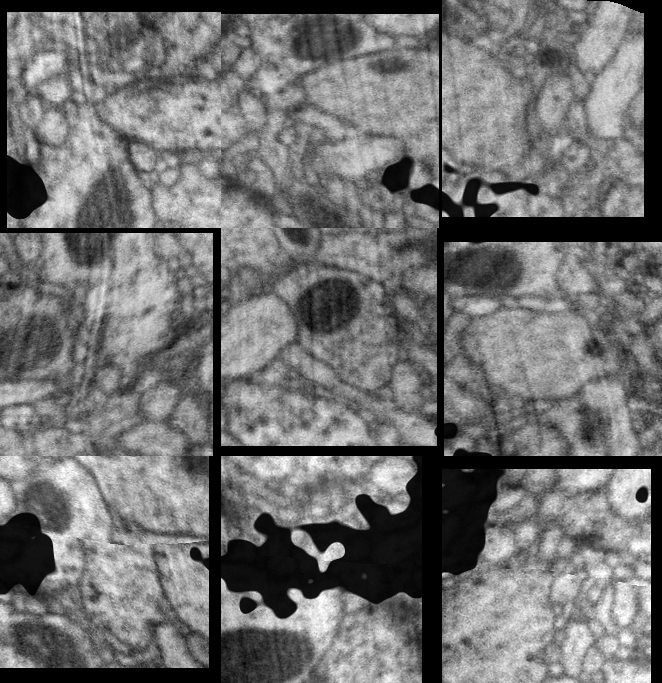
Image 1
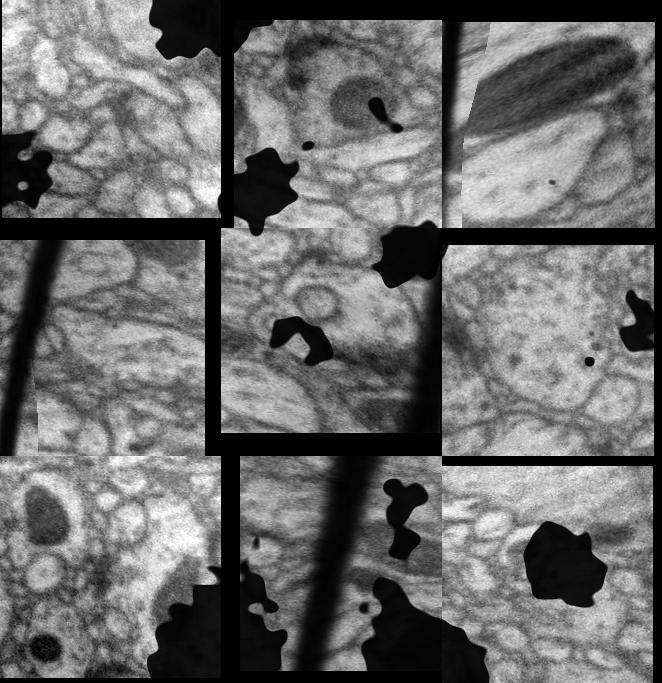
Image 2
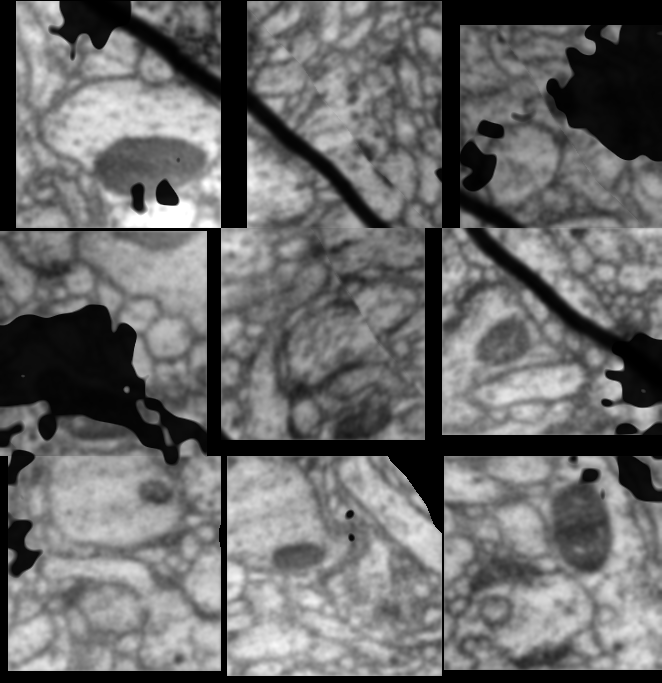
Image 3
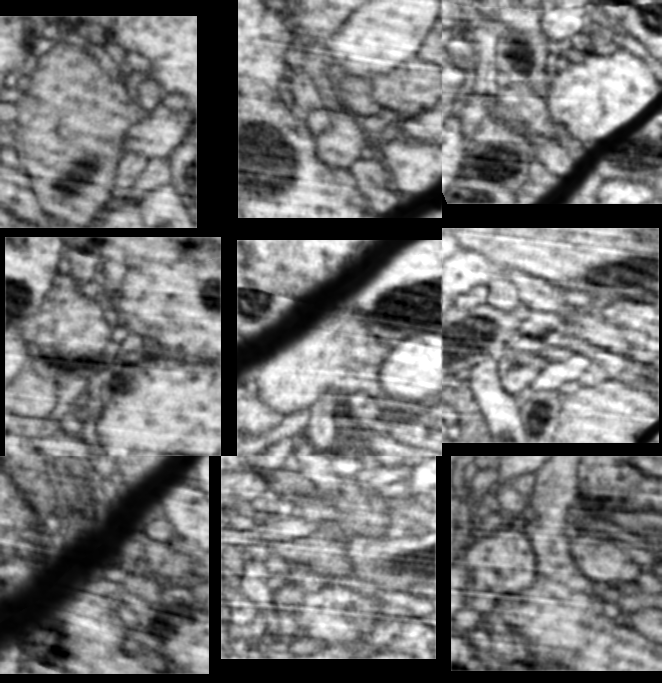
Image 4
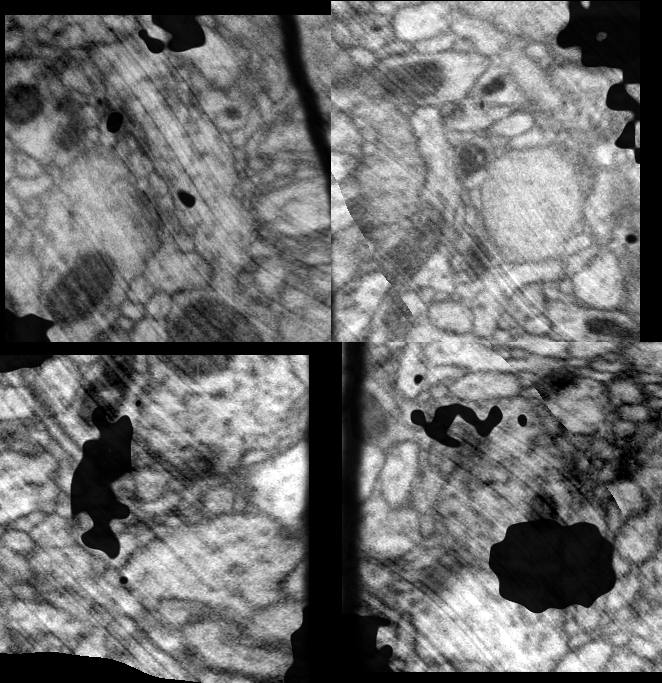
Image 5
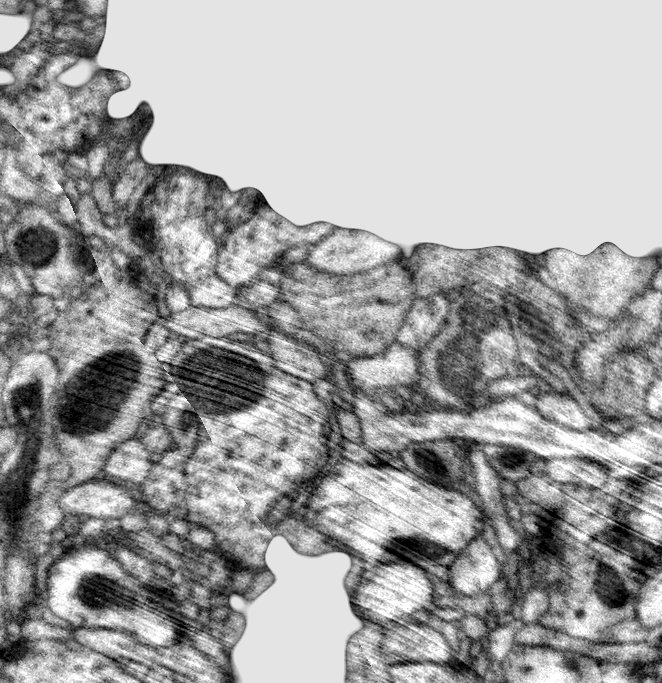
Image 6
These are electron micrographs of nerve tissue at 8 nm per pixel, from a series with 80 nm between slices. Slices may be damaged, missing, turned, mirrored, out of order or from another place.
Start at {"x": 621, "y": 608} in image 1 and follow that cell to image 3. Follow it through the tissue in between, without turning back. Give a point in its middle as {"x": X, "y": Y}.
{"x": 434, "y": 42}

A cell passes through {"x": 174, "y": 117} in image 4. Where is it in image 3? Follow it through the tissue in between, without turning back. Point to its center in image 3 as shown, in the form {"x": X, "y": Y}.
{"x": 562, "y": 381}

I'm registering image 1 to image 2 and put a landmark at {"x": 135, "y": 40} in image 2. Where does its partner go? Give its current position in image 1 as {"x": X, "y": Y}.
{"x": 526, "y": 379}

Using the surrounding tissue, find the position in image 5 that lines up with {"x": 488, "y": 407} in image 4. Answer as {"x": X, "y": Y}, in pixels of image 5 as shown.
{"x": 418, "y": 141}

